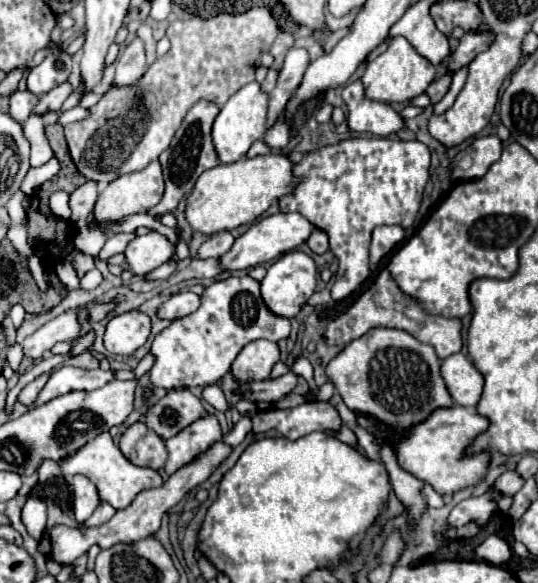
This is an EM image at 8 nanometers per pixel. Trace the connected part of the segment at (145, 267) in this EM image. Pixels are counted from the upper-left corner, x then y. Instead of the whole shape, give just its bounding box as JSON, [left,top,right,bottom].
[124,232,174,276]

